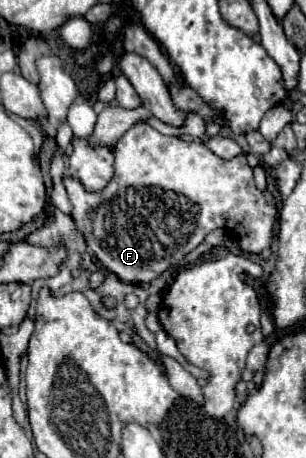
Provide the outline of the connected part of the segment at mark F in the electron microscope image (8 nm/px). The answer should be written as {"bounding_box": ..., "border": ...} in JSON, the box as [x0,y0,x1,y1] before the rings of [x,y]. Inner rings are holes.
{"bounding_box":[64,123,276,283],"border":[[[136,123],[132,129],[128,129],[124,133],[124,137],[116,143],[114,147],[114,159],[116,159],[116,171],[114,171],[114,177],[112,181],[108,183],[108,187],[100,193],[88,193],[80,181],[72,179],[72,177],[64,177],[64,187],[68,191],[68,197],[70,197],[70,203],[72,203],[72,219],[74,223],[78,225],[78,229],[82,231],[84,239],[86,239],[86,245],[92,249],[92,253],[98,257],[98,261],[112,273],[116,273],[122,281],[128,281],[128,283],[150,283],[154,281],[160,273],[164,273],[170,265],[182,261],[192,249],[196,249],[204,237],[216,229],[216,227],[226,227],[226,229],[232,229],[232,233],[240,233],[240,247],[242,251],[248,251],[248,253],[262,253],[264,249],[268,249],[274,241],[274,221],[276,221],[276,207],[274,207],[274,199],[270,195],[270,191],[262,193],[256,189],[256,183],[254,183],[254,177],[252,177],[252,169],[248,167],[246,163],[246,157],[240,153],[236,155],[234,159],[230,161],[224,161],[220,157],[216,157],[202,141],[184,141],[180,137],[166,137],[162,133],[158,133],[156,129],[152,129],[150,125],[146,123]]]}

